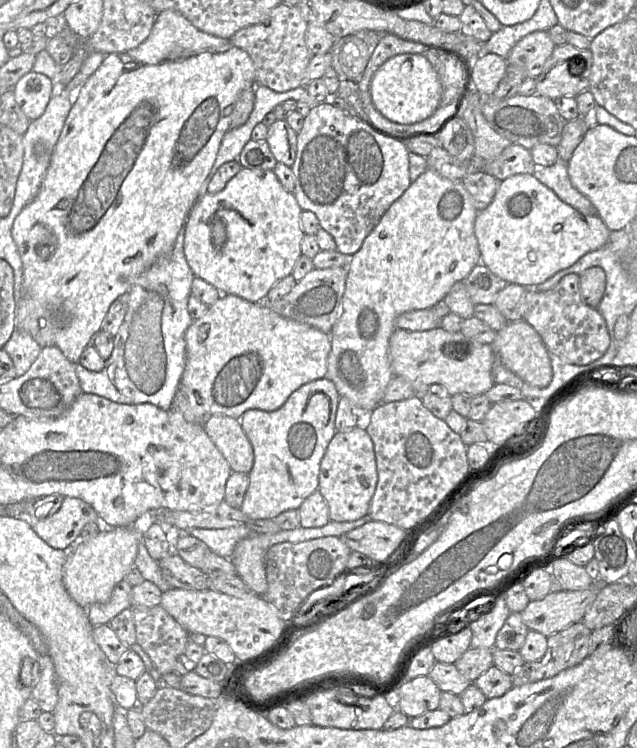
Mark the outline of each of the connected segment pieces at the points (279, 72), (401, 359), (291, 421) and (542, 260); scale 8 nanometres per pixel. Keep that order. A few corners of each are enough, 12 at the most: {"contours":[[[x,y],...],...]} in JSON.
{"contours":[[[280,3],[229,40],[251,57],[257,85],[302,85],[314,56],[308,22]],[[440,327],[396,328],[394,376],[416,395],[485,394],[490,344]],[[324,377],[239,422],[254,454],[240,507],[297,510],[318,489],[340,395]],[[533,174],[477,213],[480,261],[535,287],[610,230]]]}

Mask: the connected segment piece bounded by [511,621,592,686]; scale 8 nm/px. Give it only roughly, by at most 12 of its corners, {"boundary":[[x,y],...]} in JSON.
{"boundary":[[580,621],[549,636],[544,656],[513,672],[513,686],[551,678],[590,655]]}

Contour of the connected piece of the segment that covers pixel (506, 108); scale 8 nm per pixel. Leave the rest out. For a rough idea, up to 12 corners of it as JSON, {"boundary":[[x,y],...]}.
{"boundary":[[481,95],[497,133],[528,150],[557,147],[567,122],[554,100]]}

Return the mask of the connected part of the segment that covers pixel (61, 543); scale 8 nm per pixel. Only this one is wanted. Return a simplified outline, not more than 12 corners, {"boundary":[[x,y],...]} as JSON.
{"boundary":[[65,497],[60,509],[30,521],[50,547],[68,550],[83,527],[99,524],[85,501]]}

